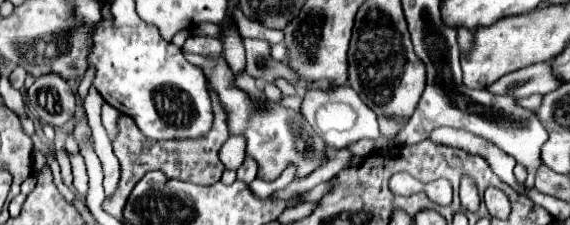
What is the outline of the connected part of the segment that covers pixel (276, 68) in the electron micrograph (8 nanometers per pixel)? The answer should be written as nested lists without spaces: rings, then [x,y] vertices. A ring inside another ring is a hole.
[[[244,38],[246,48],[246,72],[252,78],[260,78],[264,82],[274,82],[278,76],[294,82],[294,74],[290,74],[286,62],[274,62],[270,56],[270,44],[266,40],[250,40]]]

